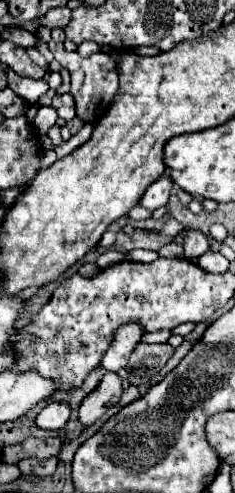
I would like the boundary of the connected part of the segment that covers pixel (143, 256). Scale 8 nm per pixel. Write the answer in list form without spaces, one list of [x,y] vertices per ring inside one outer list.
[[[134,249],[129,251],[130,260],[133,262],[150,263],[159,259],[157,251]]]

